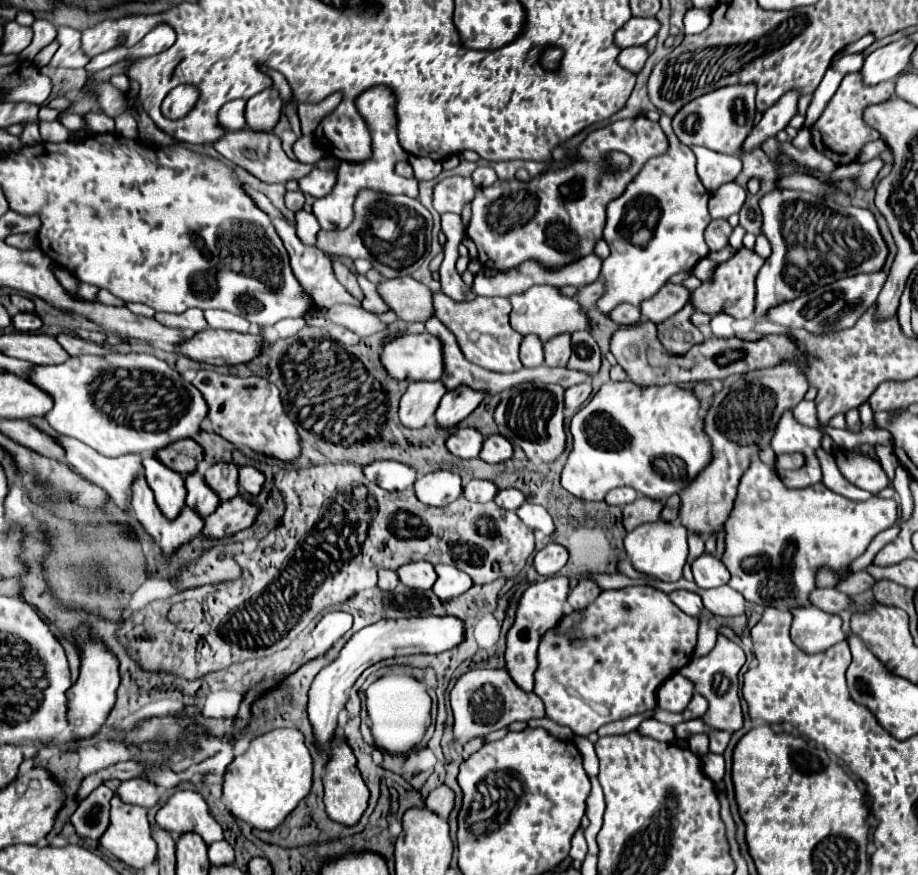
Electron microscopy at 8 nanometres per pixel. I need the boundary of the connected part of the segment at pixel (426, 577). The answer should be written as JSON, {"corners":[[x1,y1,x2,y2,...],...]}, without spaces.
{"corners":[[428,561,402,565,398,569,398,577,406,587,412,587,412,589,432,589,432,585,436,581,434,567]]}

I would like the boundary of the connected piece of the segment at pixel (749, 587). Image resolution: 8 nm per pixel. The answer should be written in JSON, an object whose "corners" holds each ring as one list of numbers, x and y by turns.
{"corners":[[754,459,752,465,750,465,750,469,748,469,748,471,742,475,742,479,740,479,738,497,736,497,736,501,734,501,734,509,732,509,730,517,728,517,728,521,724,523,724,533,726,533,726,535,724,535,722,563,726,563,728,571,732,573,732,579,730,579,728,585,730,585,732,589,736,589,738,593,742,593,744,599,748,599,748,601,752,601,752,603,758,603,758,605,766,605,766,597,764,597,762,591,766,591,766,595,770,595,772,589,776,589,776,585,778,585,778,589,780,589,780,605,772,605,772,607,780,607,780,609,792,609,792,607,802,607,802,605,808,607,808,605,810,605,810,593,816,589,816,573,818,573,818,569,820,569,820,567,836,569,838,581,844,581,844,579,850,575,850,563,852,563,854,559,858,559,858,557,866,551,866,547,870,545,870,541,874,539,874,535,878,535,880,531,884,531,884,529,888,529,888,527,892,527,892,525,896,523,896,511,898,511,898,505,896,505,894,499,880,499,880,497,872,495,868,501,858,503,858,501,850,501,850,499,846,499,846,497,842,497,842,495,838,495,838,493,832,493,824,483,816,483,816,485,810,485,810,487,804,487,804,489,790,489,790,487,786,487,786,485,782,483,782,479,778,477,776,469,764,465,760,459]]}

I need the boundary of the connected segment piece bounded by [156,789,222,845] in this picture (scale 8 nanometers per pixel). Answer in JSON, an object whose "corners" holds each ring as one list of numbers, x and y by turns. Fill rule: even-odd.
{"corners":[[176,791,166,805,158,809,156,823,176,837,194,831,206,841,206,845,222,839,222,827,210,815,206,801,196,791]]}

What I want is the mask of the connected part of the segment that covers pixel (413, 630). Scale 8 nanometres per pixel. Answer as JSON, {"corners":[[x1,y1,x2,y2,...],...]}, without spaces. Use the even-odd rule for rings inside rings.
{"corners":[[454,615,408,617,408,619,396,619,396,621,384,619,384,621,368,625,362,631,354,633,352,639,342,647,336,661,332,661,328,667,324,667,316,675,316,679,310,687,308,717,310,717,310,723,314,725,314,735,316,735,318,745,324,751,328,751,328,741,334,737,334,731,338,727,338,713,344,709,344,703,348,699,346,691,356,683,356,679,362,675,364,669,368,669,388,657,450,651,464,641,466,641,466,625,462,619,458,619]]}

